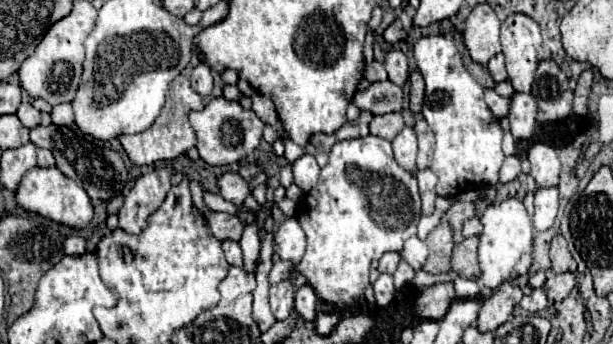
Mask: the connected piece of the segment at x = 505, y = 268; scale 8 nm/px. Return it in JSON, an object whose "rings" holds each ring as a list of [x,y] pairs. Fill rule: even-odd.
{"rings":[[[507,198],[501,204],[489,204],[481,214],[483,232],[479,234],[479,268],[481,268],[481,284],[489,288],[501,286],[505,280],[513,280],[521,274],[529,272],[531,266],[531,248],[533,248],[533,226],[531,218],[517,198]]]}

